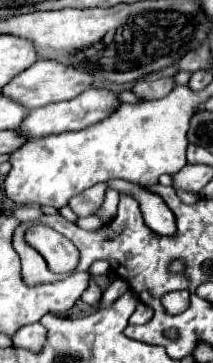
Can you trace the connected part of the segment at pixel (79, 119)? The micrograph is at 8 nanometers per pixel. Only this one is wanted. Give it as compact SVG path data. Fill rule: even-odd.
M86 89L86 93L82 93L82 97L74 97L74 101L62 101L58 105L46 105L46 107L28 111L28 115L22 119L22 125L16 131L26 139L48 137L48 135L64 133L64 131L80 131L80 129L86 129L86 127L102 121L116 107L118 107L118 99L114 93L110 93L106 89Z

